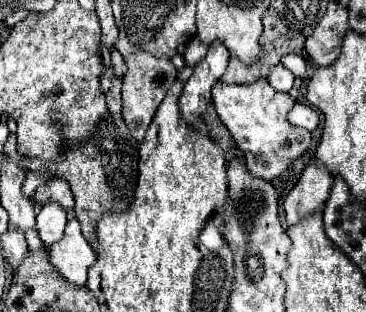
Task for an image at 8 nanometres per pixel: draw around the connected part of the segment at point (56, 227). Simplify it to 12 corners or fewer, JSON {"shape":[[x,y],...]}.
{"shape":[[58,203],[38,209],[36,227],[50,247],[66,227]]}

